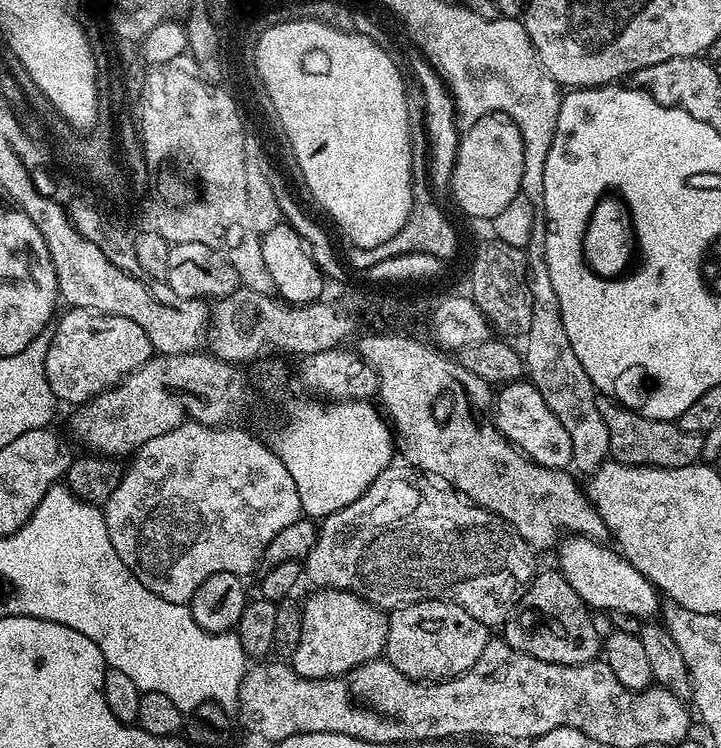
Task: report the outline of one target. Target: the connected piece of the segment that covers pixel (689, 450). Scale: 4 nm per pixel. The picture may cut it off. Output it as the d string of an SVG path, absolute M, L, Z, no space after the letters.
M603 394L597 395L598 414L606 422L610 434L608 455L617 464L643 464L650 468L681 468L697 463L704 455L704 437L698 432L687 432L671 420L646 418L624 404Z

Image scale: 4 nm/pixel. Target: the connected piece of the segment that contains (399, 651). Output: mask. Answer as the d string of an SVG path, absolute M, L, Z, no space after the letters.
M420 600L387 613L388 633L383 655L406 678L435 682L470 670L486 650L489 625L475 620L462 606L448 600Z

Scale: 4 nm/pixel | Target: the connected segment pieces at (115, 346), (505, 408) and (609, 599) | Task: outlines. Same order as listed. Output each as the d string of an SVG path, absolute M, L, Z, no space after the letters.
M68 308L65 313L60 322L58 320L55 323L56 333L51 333L46 354L46 378L57 401L64 403L65 400L66 403L72 404L71 406L86 404L108 389L116 387L125 376L137 372L146 361L152 359L154 349L150 338L146 338L146 330L130 322L130 318L102 314L89 308Z
M521 378L503 385L495 393L490 419L518 451L538 466L567 469L572 464L570 434L566 434L566 426L558 422L554 410L546 404L546 398L542 398L542 394L527 379Z
M568 534L559 541L560 565L558 571L566 578L566 582L583 598L584 603L592 610L603 610L609 614L614 610L626 610L626 614L634 614L641 618L652 618L661 611L662 596L655 585L651 584L625 556L621 556L615 547L607 548L607 543L591 540L589 536Z

